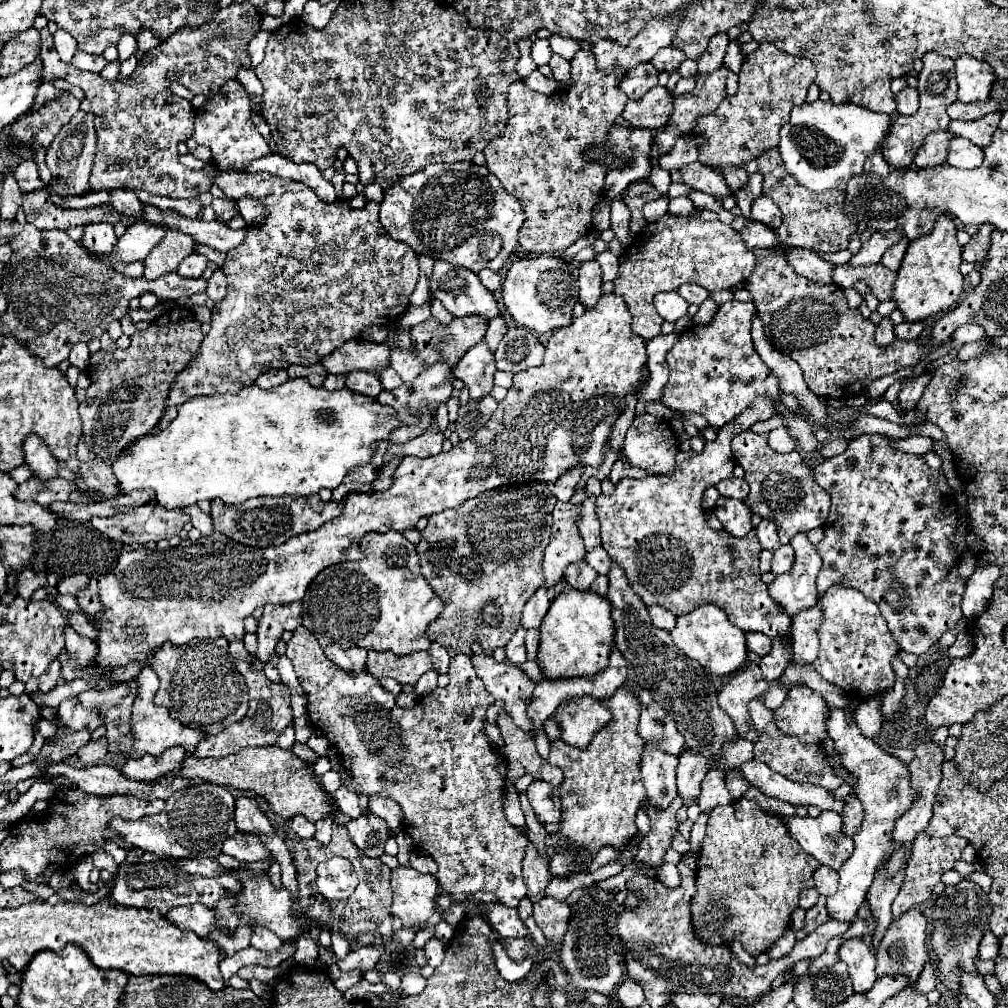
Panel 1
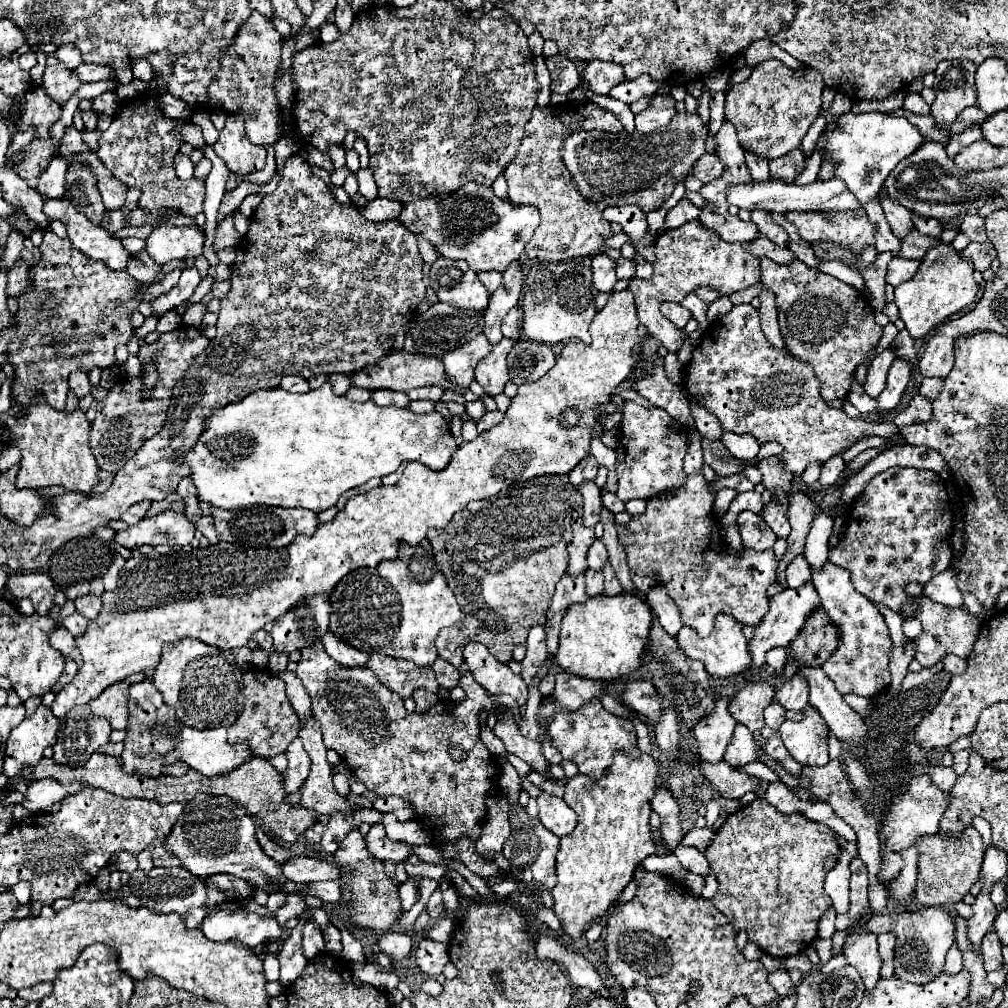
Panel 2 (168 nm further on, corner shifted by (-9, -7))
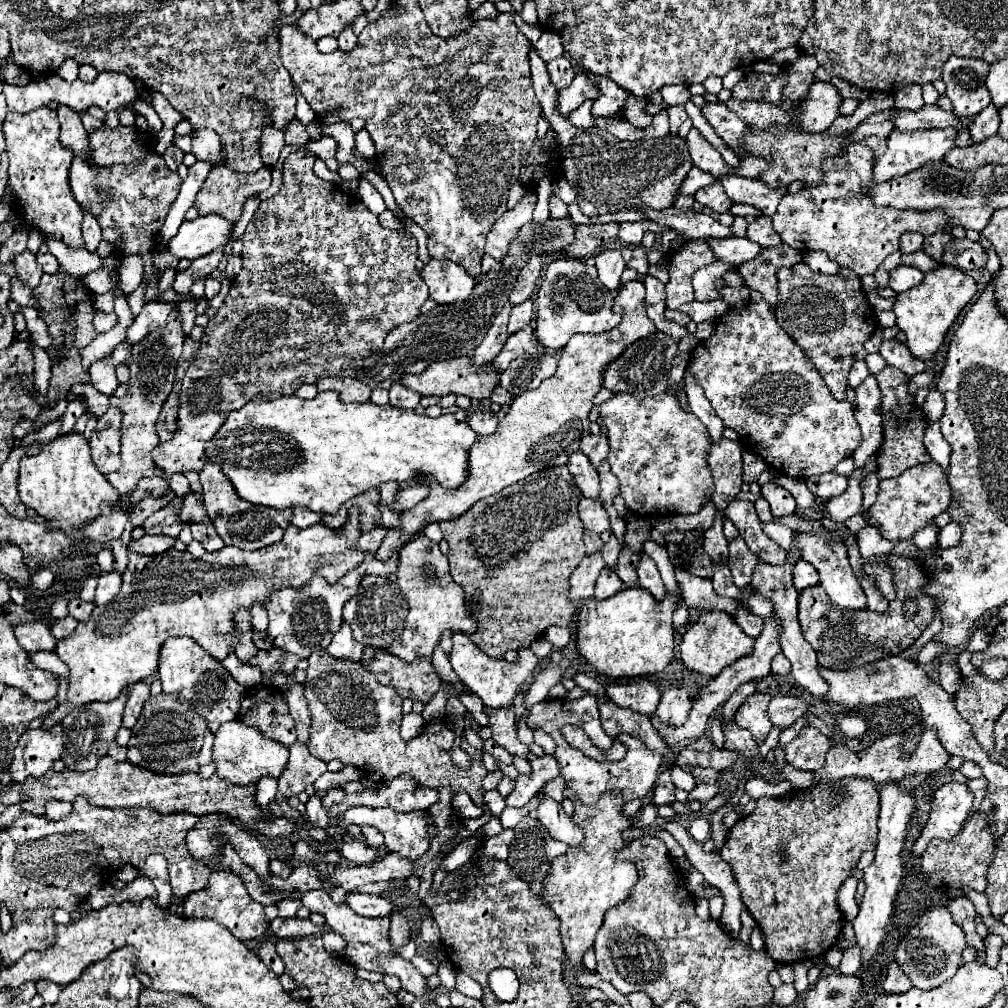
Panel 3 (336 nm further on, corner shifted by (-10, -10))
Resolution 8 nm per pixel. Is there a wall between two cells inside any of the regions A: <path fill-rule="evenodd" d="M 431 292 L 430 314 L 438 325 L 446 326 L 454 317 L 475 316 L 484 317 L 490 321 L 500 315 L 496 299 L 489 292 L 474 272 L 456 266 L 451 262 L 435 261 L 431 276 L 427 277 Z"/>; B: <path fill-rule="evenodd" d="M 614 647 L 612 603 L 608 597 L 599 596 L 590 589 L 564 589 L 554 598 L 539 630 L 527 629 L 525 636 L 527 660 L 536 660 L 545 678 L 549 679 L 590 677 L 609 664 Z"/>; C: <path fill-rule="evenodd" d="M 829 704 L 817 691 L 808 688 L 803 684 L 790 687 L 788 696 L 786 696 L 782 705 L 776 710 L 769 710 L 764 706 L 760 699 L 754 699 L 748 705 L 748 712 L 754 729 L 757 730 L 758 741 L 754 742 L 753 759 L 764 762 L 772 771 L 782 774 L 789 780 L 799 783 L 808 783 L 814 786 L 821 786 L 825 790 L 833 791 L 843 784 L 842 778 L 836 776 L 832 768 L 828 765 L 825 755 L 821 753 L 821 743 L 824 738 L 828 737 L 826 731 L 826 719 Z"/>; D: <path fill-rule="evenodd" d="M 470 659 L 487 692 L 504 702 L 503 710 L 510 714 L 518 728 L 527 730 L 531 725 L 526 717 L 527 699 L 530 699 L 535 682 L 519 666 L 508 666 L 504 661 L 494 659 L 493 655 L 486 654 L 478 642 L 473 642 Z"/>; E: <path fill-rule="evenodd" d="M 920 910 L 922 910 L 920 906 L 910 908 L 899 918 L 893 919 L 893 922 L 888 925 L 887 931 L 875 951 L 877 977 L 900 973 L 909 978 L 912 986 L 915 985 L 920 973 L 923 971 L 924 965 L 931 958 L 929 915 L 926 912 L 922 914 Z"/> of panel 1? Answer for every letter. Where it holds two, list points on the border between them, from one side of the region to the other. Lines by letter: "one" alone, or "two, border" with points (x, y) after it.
A: two, border (431, 297), (435, 297), (454, 316)
B: two, border (539, 630), (538, 645), (537, 660)
C: two, border (773, 711), (773, 722), (783, 733), (794, 736), (803, 744), (820, 745)
D: one
E: one

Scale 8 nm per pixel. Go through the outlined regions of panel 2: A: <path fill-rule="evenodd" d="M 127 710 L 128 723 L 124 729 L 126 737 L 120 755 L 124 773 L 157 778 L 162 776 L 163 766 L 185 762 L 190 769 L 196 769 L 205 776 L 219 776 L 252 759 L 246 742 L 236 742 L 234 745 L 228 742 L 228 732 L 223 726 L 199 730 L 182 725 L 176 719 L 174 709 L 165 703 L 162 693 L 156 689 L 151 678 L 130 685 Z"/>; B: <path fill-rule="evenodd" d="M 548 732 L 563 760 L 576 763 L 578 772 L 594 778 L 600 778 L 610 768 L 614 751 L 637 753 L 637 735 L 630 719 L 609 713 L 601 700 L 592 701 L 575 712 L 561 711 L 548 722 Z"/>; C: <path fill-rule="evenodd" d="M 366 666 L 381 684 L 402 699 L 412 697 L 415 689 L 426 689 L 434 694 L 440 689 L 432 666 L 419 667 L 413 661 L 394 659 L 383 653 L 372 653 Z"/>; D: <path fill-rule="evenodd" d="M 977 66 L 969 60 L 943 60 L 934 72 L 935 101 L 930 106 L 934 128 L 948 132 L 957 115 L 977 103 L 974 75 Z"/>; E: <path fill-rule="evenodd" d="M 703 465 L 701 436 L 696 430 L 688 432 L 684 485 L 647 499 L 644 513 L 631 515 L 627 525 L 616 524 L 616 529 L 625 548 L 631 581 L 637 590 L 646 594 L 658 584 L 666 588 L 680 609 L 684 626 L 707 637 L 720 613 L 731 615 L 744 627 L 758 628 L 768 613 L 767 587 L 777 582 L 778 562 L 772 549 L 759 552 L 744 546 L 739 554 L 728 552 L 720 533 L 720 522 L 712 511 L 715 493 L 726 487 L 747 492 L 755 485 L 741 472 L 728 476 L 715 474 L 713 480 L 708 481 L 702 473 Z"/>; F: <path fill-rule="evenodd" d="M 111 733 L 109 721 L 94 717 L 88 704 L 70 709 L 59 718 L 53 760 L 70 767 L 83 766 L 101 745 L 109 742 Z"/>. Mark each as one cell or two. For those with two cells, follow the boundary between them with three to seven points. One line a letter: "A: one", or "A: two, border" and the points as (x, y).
A: two, border (182, 725), (177, 732), (175, 744), (160, 757), (163, 765)
B: one
C: one
D: one
E: one
F: one

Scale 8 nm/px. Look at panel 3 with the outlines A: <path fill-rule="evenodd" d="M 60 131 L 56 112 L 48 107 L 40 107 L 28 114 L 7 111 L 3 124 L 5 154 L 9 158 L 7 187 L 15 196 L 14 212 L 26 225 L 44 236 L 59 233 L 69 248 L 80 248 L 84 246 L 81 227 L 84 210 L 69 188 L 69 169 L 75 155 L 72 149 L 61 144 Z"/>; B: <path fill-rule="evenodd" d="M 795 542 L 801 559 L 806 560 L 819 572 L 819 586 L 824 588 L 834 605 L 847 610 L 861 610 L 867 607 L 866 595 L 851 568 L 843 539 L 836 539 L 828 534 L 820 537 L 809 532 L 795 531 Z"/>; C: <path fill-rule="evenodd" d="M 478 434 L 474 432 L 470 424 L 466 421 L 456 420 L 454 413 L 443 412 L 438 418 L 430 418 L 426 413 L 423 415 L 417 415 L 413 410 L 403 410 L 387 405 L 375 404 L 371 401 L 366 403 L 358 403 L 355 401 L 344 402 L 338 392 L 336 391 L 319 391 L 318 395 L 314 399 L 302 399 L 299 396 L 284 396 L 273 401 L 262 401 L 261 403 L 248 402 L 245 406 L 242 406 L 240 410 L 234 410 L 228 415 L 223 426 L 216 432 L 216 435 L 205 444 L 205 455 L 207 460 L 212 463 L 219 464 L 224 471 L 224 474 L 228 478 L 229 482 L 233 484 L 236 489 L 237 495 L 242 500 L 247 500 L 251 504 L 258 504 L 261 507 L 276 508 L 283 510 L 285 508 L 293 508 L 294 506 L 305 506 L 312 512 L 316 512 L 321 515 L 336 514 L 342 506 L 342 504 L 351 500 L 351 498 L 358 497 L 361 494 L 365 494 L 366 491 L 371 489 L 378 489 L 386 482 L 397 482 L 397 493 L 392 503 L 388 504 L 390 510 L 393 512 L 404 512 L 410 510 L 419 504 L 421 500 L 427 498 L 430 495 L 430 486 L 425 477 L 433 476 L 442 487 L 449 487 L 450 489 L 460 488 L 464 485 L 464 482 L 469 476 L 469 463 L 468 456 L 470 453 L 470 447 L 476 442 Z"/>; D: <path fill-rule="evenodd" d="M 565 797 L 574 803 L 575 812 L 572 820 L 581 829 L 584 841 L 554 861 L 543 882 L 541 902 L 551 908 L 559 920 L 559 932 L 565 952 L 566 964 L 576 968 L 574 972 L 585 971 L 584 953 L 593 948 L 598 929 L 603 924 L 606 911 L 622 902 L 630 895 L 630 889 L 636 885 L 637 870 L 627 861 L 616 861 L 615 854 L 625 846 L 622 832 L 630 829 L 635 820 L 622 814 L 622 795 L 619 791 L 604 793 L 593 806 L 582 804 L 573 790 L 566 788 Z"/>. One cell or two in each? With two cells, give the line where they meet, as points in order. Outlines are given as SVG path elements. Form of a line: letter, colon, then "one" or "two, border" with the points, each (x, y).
A: one
B: one
C: one
D: one

